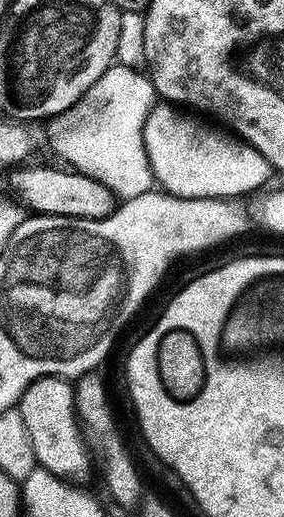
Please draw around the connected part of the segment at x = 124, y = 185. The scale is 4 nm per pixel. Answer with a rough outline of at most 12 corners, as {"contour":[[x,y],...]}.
{"contour":[[103,72],[53,150],[118,199],[154,189],[137,118],[149,81]]}

